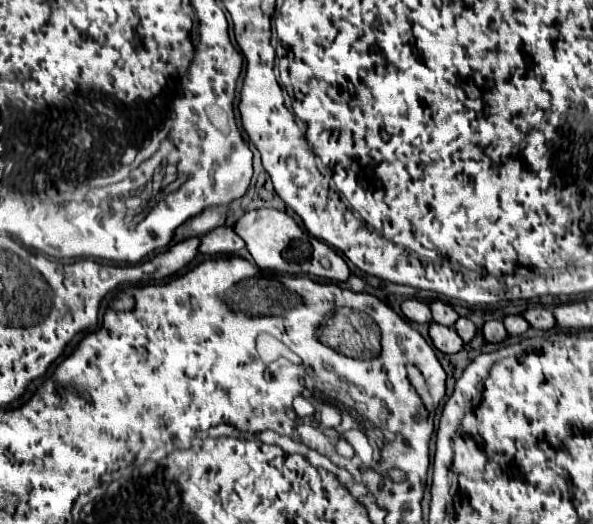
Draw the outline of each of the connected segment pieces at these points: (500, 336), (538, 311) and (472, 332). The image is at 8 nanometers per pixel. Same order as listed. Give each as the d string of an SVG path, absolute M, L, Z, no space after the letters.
M487 321L483 325L483 335L485 335L485 339L489 343L501 343L501 341L505 341L509 337L509 333L507 333L507 329L505 329L505 325L501 321Z
M533 307L533 309L527 309L525 313L523 313L523 317L529 321L529 325L533 327L533 329L551 329L551 327L555 327L555 315L549 311L549 309L545 309L545 307Z
M461 317L461 319L453 325L453 329L459 333L459 337L461 337L465 343L469 343L469 341L477 335L475 323L473 323L471 319L467 319L467 317Z

